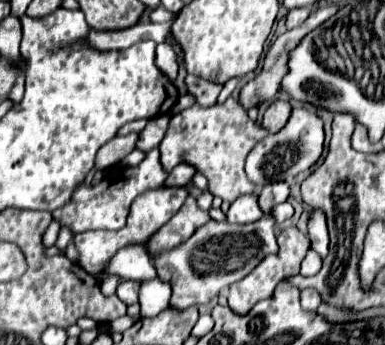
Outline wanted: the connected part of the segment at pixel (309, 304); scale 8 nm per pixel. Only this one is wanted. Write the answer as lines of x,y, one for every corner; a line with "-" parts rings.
314,288
302,290
302,292
300,292
300,304
302,304
304,310
314,312
314,310
320,306
320,296
318,296
318,292
316,292

